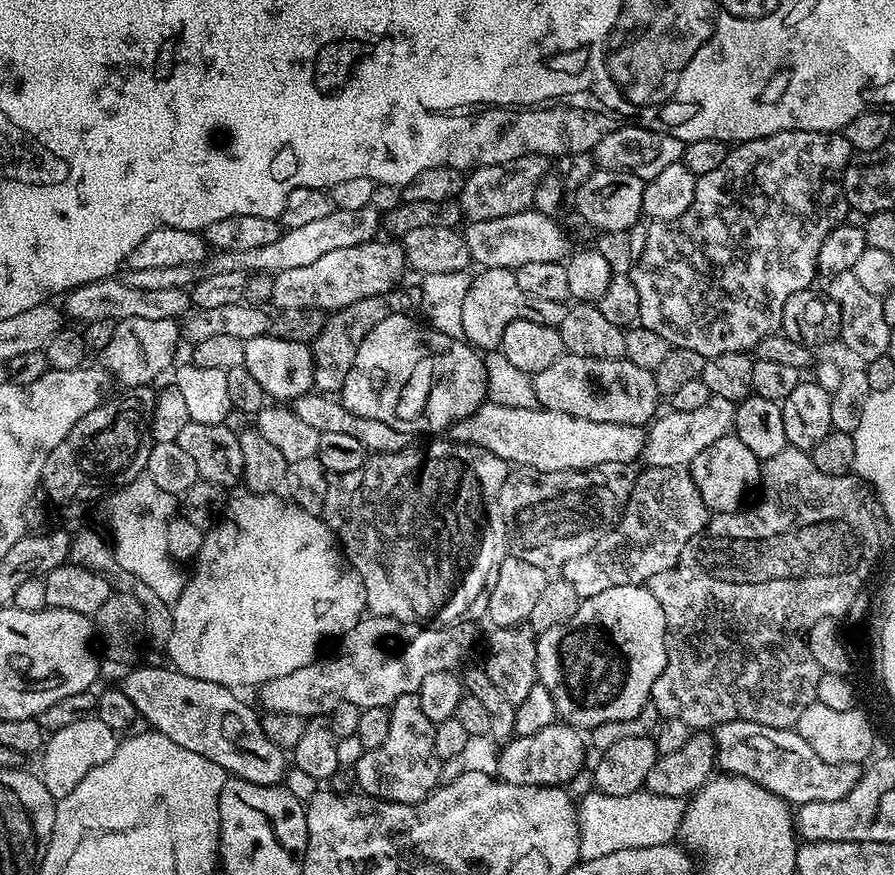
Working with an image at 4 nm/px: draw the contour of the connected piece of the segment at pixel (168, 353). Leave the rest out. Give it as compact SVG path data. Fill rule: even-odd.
M126 318L116 321L114 338L110 338L110 346L99 353L98 360L101 360L103 371L111 379L113 376L118 383L125 384L125 389L142 388L156 382L152 380L158 379L168 367L173 367L172 359L176 356L180 340L182 328L176 320Z

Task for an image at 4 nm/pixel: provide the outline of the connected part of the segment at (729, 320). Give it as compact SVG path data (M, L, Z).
M779 132L773 136L763 136L757 140L745 140L737 143L726 154L726 162L722 162L722 166L717 166L715 170L710 170L710 174L702 174L696 178L696 189L694 190L694 202L690 206L690 210L686 210L686 214L678 214L678 218L673 220L653 220L648 224L648 233L646 234L646 251L642 253L642 258L638 258L638 266L634 266L634 270L630 273L635 288L638 290L638 310L640 311L639 327L646 330L654 330L654 334L662 334L662 338L666 338L669 346L674 348L685 348L686 350L695 350L696 353L702 354L706 358L717 356L718 354L726 354L727 352L746 352L751 353L757 346L758 342L762 342L762 338L773 335L783 325L784 307L790 294L798 294L802 290L812 288L814 282L812 279L818 276L818 265L816 259L822 250L822 242L826 242L826 234L830 234L830 230L834 230L838 225L845 223L846 214L849 215L848 200L844 197L844 170L848 167L853 159L854 150L848 145L848 140L840 132Z

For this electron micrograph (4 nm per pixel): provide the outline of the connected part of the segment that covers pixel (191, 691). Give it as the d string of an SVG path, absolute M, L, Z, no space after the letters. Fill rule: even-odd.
M132 668L124 676L126 698L134 702L137 713L153 732L161 732L191 753L216 762L227 774L258 786L279 785L290 764L285 749L274 746L262 730L257 709L239 700L233 689L218 682L202 682L190 674L165 668ZM285 760L285 761L284 761Z

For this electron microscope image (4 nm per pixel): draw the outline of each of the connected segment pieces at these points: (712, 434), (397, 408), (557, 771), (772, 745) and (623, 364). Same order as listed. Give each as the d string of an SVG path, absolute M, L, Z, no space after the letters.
M714 395L710 398L710 402L705 402L698 410L686 410L685 412L668 410L665 412L664 417L661 415L651 421L650 427L646 432L642 460L645 460L643 463L650 468L657 468L658 466L683 468L691 465L692 460L698 458L698 454L702 454L702 450L706 450L706 446L711 446L713 442L718 442L718 438L726 438L733 435L736 426L736 404L731 400L718 398Z
M393 314L387 316L382 322L378 322L378 326L374 326L370 330L370 334L366 334L362 346L358 346L358 354L354 354L354 362L346 374L346 382L340 387L338 399L340 403L346 406L346 410L350 410L362 418L374 418L378 422L386 422L386 426L394 426L394 430L398 430L399 432L407 432L409 434L415 434L415 432L436 432L432 434L440 434L443 433L440 432L443 428L444 431L451 429L452 425L457 424L462 418L474 414L480 409L481 404L489 399L490 395L484 356L463 339L455 336L447 336L446 334L437 332L436 329L431 326L425 327L423 323L420 325L418 321L412 319L416 318L408 314Z
M563 722L546 726L535 734L515 735L499 749L495 775L518 786L568 786L584 764L584 744L586 748L585 733Z
M735 720L725 724L717 724L714 729L716 738L716 763L721 773L730 776L741 776L747 780L758 782L766 790L781 796L789 805L799 806L810 802L834 802L834 798L846 798L854 786L844 784L844 767L840 764L826 766L826 761L818 758L814 750L791 728L775 728L762 726L745 720Z
M560 356L546 370L535 373L536 402L562 414L570 414L574 418L586 418L590 422L610 422L611 424L635 424L644 426L657 415L656 403L662 400L656 388L655 375L642 366L634 366L629 360L603 360L602 358L582 358L581 356Z

